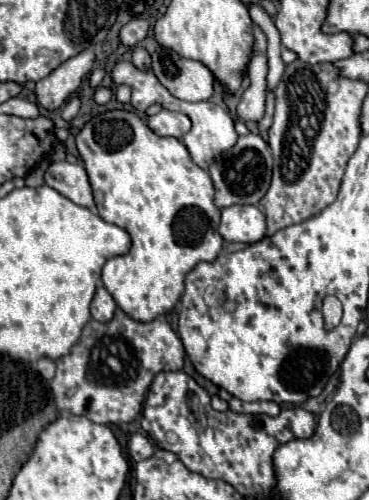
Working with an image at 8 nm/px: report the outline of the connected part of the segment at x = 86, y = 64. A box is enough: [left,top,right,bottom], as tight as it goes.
[35,49,95,111]

